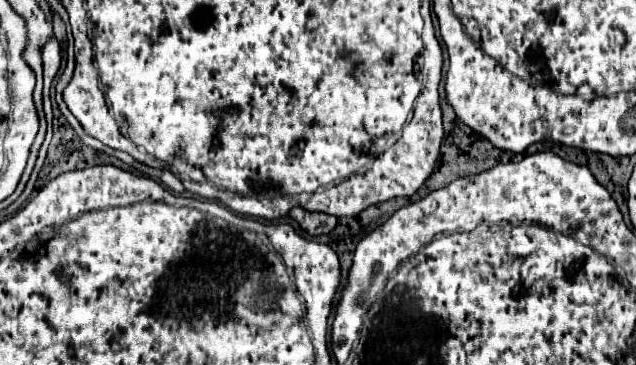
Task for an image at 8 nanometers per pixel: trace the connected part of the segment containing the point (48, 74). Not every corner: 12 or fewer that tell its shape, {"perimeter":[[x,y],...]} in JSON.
{"perimeter":[[57,39],[43,47],[43,103],[51,111],[49,87],[61,67],[61,47]]}

